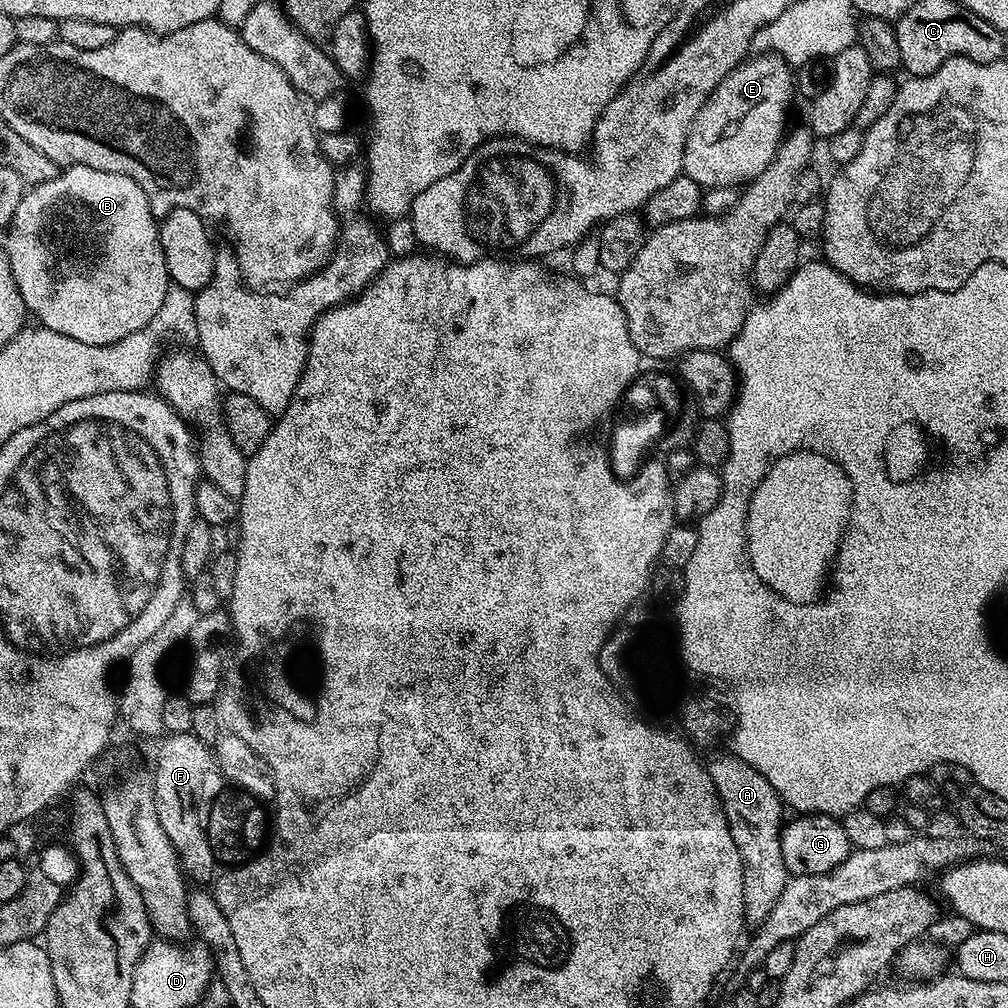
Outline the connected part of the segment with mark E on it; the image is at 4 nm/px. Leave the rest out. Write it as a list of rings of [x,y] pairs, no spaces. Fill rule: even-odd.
[[[780,54],[754,56],[726,74],[705,97],[688,131],[682,172],[705,190],[735,189],[736,184],[744,186],[755,180],[776,159],[776,148],[785,135],[784,119],[794,97],[789,61]]]

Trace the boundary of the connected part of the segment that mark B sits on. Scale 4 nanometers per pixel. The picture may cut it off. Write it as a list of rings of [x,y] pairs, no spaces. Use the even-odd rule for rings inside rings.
[[[68,166],[50,182],[29,187],[24,197],[20,200],[18,210],[14,214],[11,224],[6,229],[8,245],[6,251],[10,258],[10,270],[14,270],[14,282],[18,282],[18,290],[24,299],[24,307],[29,313],[37,316],[43,327],[54,330],[58,334],[66,334],[66,338],[74,338],[78,342],[87,344],[113,344],[126,334],[134,334],[142,330],[158,314],[162,302],[168,293],[168,271],[166,270],[166,258],[162,254],[160,245],[160,229],[157,217],[150,210],[150,202],[146,194],[142,194],[142,186],[134,182],[134,178],[126,178],[126,174],[114,174],[106,170],[94,170],[90,166]]]

